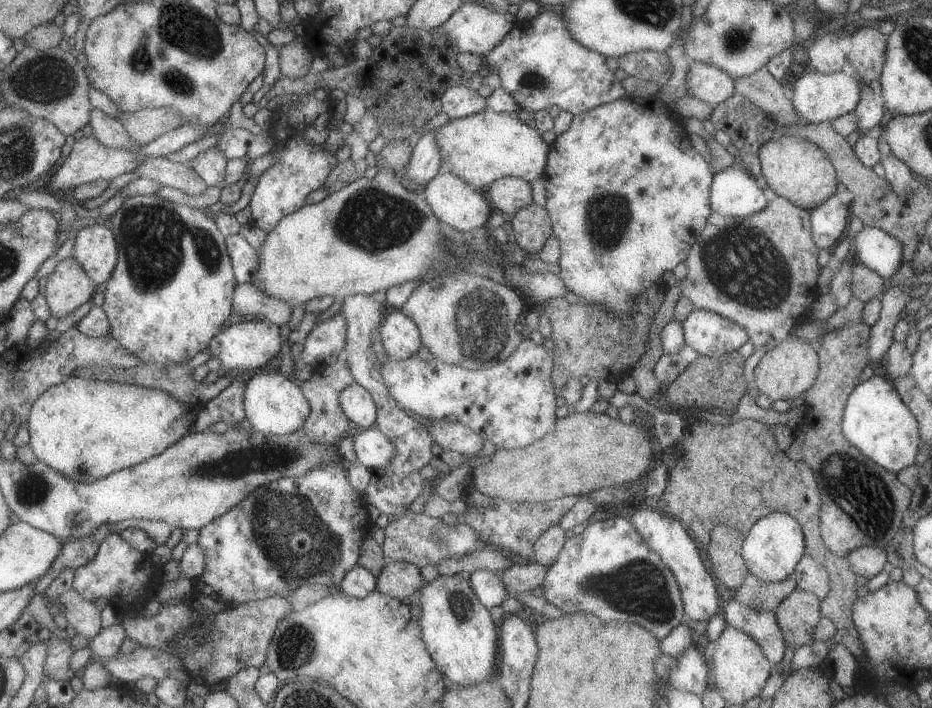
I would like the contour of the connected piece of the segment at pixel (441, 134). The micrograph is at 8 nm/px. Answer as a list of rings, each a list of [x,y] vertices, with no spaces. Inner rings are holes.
[[[482,111],[473,115],[451,119],[437,129],[437,148],[442,162],[449,162],[449,173],[462,178],[473,189],[484,191],[491,182],[502,177],[518,177],[529,184],[543,176],[550,146],[545,144],[541,134],[529,128],[513,113]]]

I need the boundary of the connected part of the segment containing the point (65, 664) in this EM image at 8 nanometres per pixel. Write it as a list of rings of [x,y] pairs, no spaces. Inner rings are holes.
[[[51,635],[47,640],[45,660],[43,660],[43,676],[49,680],[69,680],[73,672],[69,668],[69,660],[75,649],[65,640]]]

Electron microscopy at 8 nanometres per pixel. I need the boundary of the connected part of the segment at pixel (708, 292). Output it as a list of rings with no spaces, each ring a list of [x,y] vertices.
[[[776,197],[763,210],[745,218],[727,218],[711,211],[705,227],[687,254],[687,271],[681,280],[681,295],[691,302],[694,309],[713,312],[741,326],[754,347],[753,353],[743,364],[743,380],[747,387],[754,385],[755,366],[763,354],[786,340],[789,330],[806,316],[807,306],[819,295],[819,250],[811,240],[809,224],[807,211],[781,197]]]

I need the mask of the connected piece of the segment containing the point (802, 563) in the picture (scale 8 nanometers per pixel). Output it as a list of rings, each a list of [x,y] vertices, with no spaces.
[[[808,555],[801,556],[792,576],[797,590],[809,592],[819,600],[829,593],[827,570]]]

